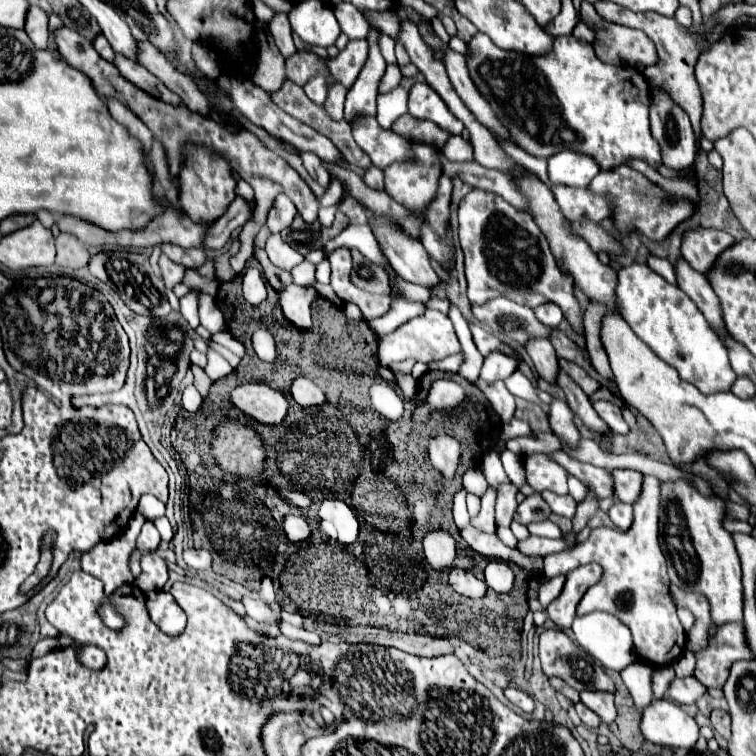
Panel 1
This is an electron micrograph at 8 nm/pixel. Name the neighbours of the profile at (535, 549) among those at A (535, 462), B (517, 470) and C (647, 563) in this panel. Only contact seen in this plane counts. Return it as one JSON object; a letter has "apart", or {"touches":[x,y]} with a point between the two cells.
{"A":"apart","B":"apart","C":{"touches":[556,552]}}

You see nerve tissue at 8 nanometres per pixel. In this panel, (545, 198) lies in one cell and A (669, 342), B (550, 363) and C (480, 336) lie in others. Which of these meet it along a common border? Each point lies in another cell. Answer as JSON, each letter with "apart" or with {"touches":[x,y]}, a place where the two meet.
{"A":{"touches":[614,293]},"B":"apart","C":"apart"}

